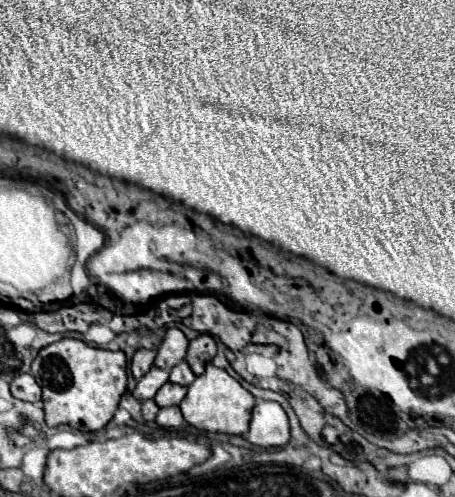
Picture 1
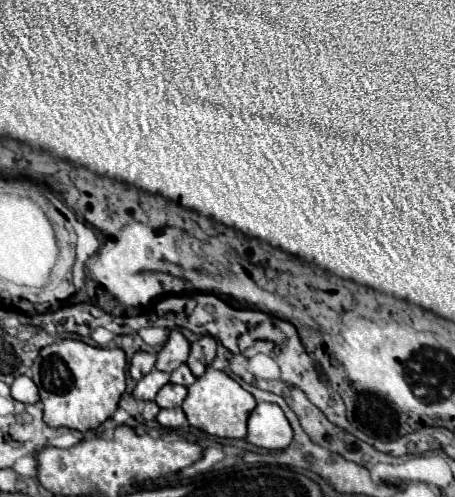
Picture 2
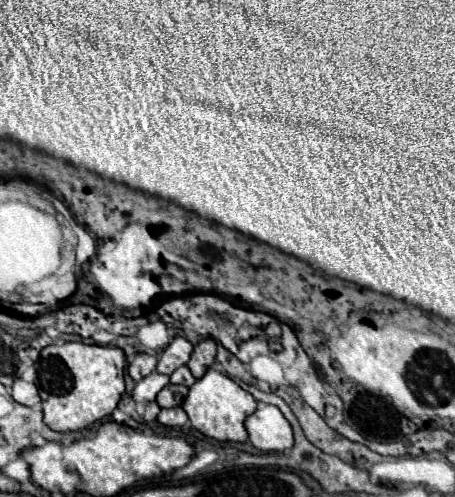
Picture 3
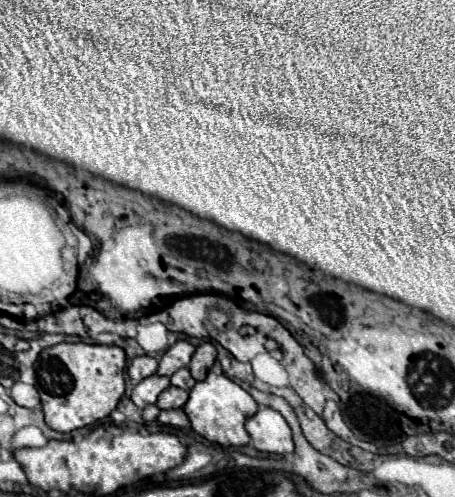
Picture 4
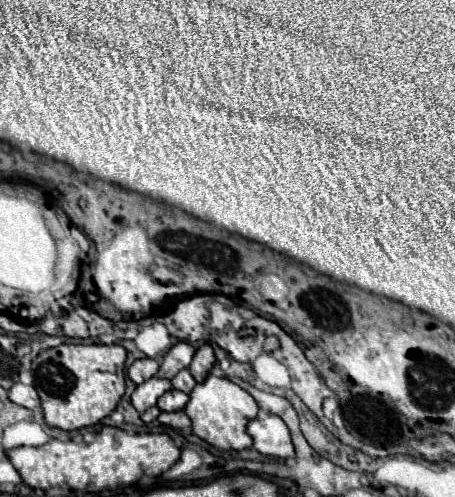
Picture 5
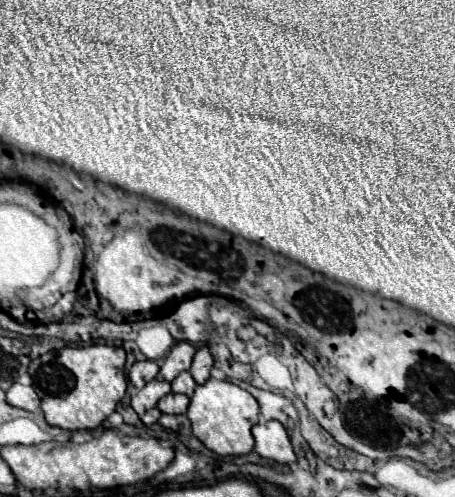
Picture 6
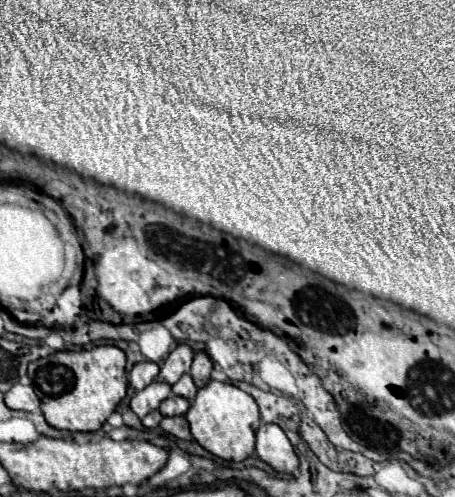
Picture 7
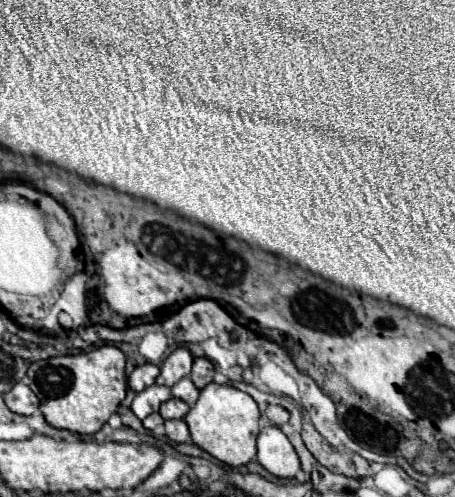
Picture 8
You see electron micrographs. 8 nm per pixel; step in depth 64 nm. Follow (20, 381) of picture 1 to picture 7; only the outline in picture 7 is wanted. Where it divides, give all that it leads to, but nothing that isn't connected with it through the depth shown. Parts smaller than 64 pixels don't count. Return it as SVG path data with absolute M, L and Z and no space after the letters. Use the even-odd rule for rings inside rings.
M14 384L4 394L4 402L12 410L22 410L22 412L38 412L40 410L40 400L38 400L36 392L32 390L32 386L24 386L24 384Z

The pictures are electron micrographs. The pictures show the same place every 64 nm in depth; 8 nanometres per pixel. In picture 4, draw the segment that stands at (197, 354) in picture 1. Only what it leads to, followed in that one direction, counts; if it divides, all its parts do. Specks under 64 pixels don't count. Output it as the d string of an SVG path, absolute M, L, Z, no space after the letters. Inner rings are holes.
M202 342L196 348L196 352L188 364L188 370L192 372L194 380L204 380L204 376L210 372L214 362L216 362L216 348L212 346L212 342Z

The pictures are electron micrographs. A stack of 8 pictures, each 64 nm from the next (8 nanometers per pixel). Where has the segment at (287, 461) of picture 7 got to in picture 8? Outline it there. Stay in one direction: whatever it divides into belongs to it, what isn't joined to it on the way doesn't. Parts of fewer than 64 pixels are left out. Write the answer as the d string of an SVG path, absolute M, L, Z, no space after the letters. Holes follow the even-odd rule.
M266 426L260 430L256 460L276 478L288 480L300 472L298 454L278 426Z

